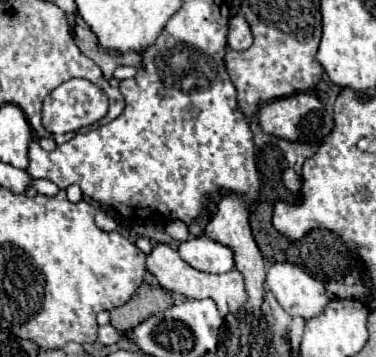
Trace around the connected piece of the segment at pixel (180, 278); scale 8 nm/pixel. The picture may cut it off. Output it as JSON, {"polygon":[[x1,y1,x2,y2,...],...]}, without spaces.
{"polygon":[[158,244,154,246,152,254,146,258,146,266,148,270,156,276,156,280,160,282,162,288,170,290,170,292,178,292,184,294,186,298,212,298,218,304,218,310,222,316,234,314,236,310,244,308,246,304,246,290,244,290,244,278,238,270,230,270,224,274,208,274,208,272,200,272,192,266,188,266,176,248,172,248,170,244]]}

